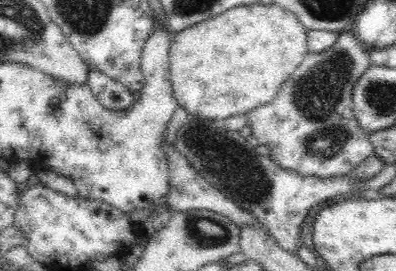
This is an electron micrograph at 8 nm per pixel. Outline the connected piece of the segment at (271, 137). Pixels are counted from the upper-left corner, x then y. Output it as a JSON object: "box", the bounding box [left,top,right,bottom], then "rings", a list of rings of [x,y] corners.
{"box":[244,31,374,178],"rings":[[[341,31],[333,47],[324,52],[308,52],[304,56],[303,62],[279,88],[275,100],[244,114],[252,135],[259,139],[259,145],[269,148],[269,157],[276,165],[298,172],[300,176],[334,178],[348,175],[355,166],[374,154],[368,133],[362,130],[355,118],[352,99],[355,82],[371,66],[371,51],[353,37],[353,32]]]}

